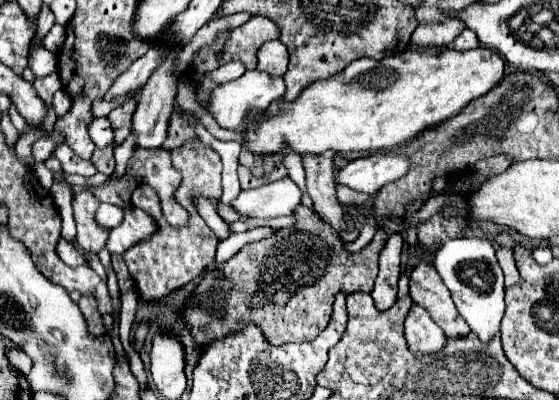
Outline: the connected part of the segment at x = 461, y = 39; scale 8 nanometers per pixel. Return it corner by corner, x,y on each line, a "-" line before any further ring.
463,29
449,45
443,45
439,49
455,49
455,51
467,51
467,49
475,49
479,47
479,39
475,39
475,33
471,33
469,29

